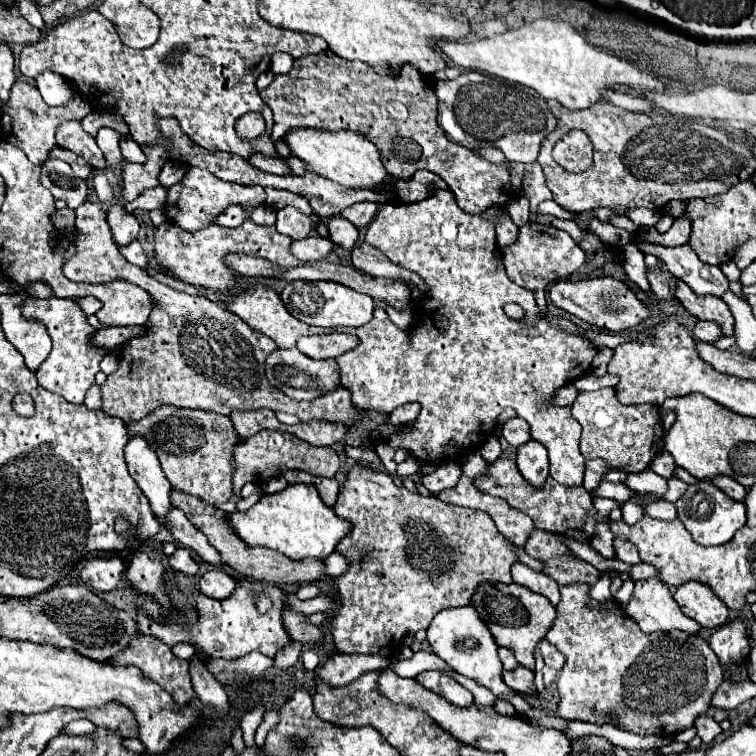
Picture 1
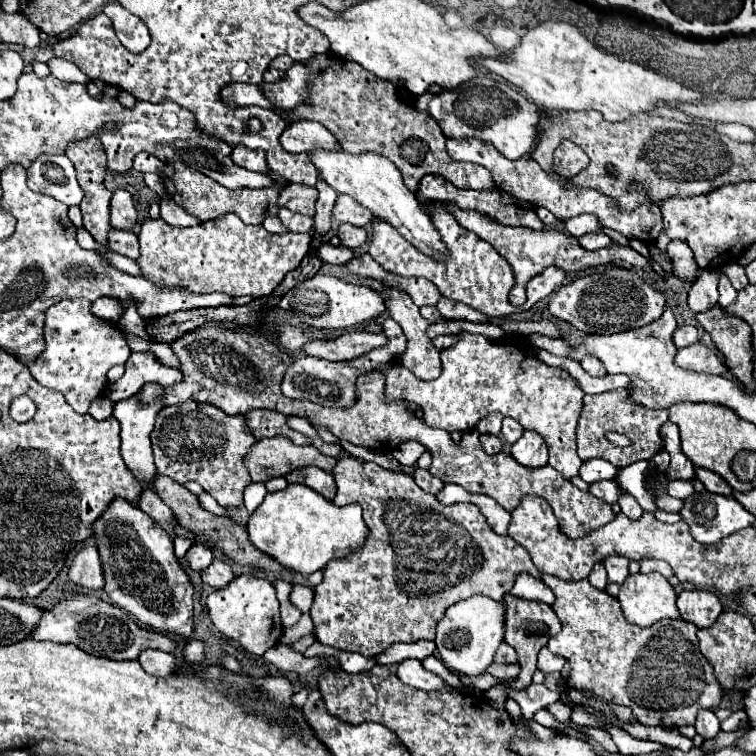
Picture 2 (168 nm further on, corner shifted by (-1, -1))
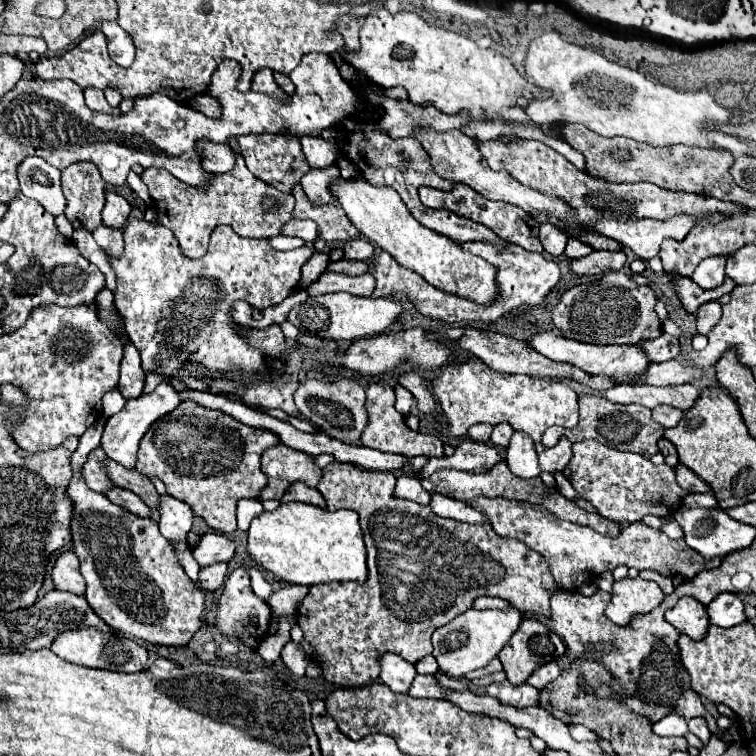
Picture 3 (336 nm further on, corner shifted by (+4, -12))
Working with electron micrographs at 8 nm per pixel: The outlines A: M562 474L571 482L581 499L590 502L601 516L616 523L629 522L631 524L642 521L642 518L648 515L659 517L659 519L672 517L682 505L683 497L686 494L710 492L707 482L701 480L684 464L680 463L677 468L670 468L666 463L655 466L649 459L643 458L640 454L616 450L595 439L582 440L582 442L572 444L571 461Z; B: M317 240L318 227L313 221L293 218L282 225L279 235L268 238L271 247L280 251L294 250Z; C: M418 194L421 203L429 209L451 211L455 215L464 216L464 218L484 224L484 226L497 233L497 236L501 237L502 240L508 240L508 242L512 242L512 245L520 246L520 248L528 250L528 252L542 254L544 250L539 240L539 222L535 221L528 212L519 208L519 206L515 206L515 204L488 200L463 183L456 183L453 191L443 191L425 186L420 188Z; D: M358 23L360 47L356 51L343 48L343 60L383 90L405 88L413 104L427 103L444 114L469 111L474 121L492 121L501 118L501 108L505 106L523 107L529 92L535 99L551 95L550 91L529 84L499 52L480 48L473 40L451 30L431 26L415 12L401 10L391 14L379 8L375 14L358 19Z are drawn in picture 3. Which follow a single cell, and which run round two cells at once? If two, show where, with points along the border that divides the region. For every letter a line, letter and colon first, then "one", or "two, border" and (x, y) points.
A: two, border (674, 468), (676, 481), (690, 492)
B: two, border (280, 234), (300, 237), (305, 243)
C: one
D: one

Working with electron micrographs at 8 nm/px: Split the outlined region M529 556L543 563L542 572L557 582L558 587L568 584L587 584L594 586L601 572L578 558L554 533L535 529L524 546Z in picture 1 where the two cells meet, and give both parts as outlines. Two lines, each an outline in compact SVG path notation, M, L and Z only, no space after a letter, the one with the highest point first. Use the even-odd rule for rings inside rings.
M535 529L535 532L529 536L524 550L529 556L542 563L547 562L554 556L572 554L566 544L559 538L556 538L554 533L540 529Z
M574 554L554 556L543 563L542 572L557 582L558 587L568 584L587 584L594 586L601 572L589 562Z

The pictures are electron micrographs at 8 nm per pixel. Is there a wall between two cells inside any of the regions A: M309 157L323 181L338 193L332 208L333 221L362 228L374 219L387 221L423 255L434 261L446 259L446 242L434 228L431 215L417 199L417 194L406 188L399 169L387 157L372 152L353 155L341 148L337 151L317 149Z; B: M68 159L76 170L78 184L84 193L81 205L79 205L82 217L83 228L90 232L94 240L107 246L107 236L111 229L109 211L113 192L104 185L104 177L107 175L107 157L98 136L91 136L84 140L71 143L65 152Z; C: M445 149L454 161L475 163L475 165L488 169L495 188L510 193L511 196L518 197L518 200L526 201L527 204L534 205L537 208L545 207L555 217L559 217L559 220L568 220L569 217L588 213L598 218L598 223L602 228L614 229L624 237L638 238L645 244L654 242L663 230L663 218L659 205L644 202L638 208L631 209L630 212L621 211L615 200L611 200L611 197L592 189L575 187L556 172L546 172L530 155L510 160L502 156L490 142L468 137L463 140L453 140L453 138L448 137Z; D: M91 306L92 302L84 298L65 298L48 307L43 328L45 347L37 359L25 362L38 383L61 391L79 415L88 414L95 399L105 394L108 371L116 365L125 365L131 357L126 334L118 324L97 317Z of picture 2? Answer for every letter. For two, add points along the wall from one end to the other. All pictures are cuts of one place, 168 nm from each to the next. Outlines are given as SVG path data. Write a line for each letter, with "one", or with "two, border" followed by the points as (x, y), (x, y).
A: two, border (338, 194), (344, 193), (348, 195), (359, 205), (364, 206), (374, 218)
B: one
C: one
D: one

